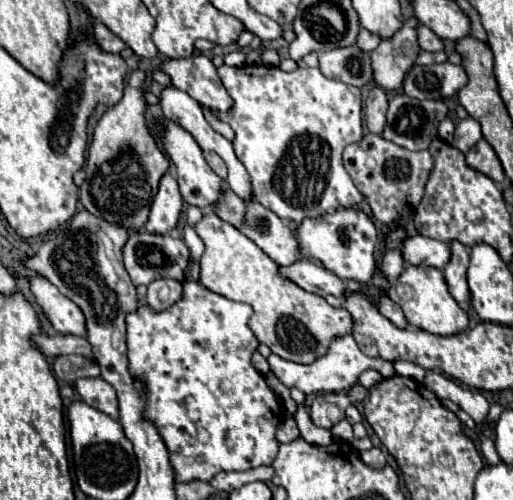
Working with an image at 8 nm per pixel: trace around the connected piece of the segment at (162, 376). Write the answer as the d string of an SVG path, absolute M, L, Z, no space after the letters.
M184 279L182 297L172 307L164 309L162 313L154 311L146 303L140 303L134 313L126 315L126 341L128 341L130 373L134 373L134 377L138 377L138 381L142 381L146 385L146 421L154 421L154 425L158 425L158 433L162 433L162 439L166 441L166 449L170 449L170 463L174 465L176 483L190 483L194 479L210 481L220 471L246 471L246 469L254 469L260 465L270 465L274 461L274 457L278 455L280 443L276 439L276 429L280 423L282 407L280 407L280 401L276 399L276 395L272 393L272 389L268 387L264 375L258 373L250 363L250 357L252 357L254 349L258 347L256 335L248 327L250 317L252 317L250 305L226 299L226 297L206 289L204 285L200 285L200 281L194 281L194 279Z

